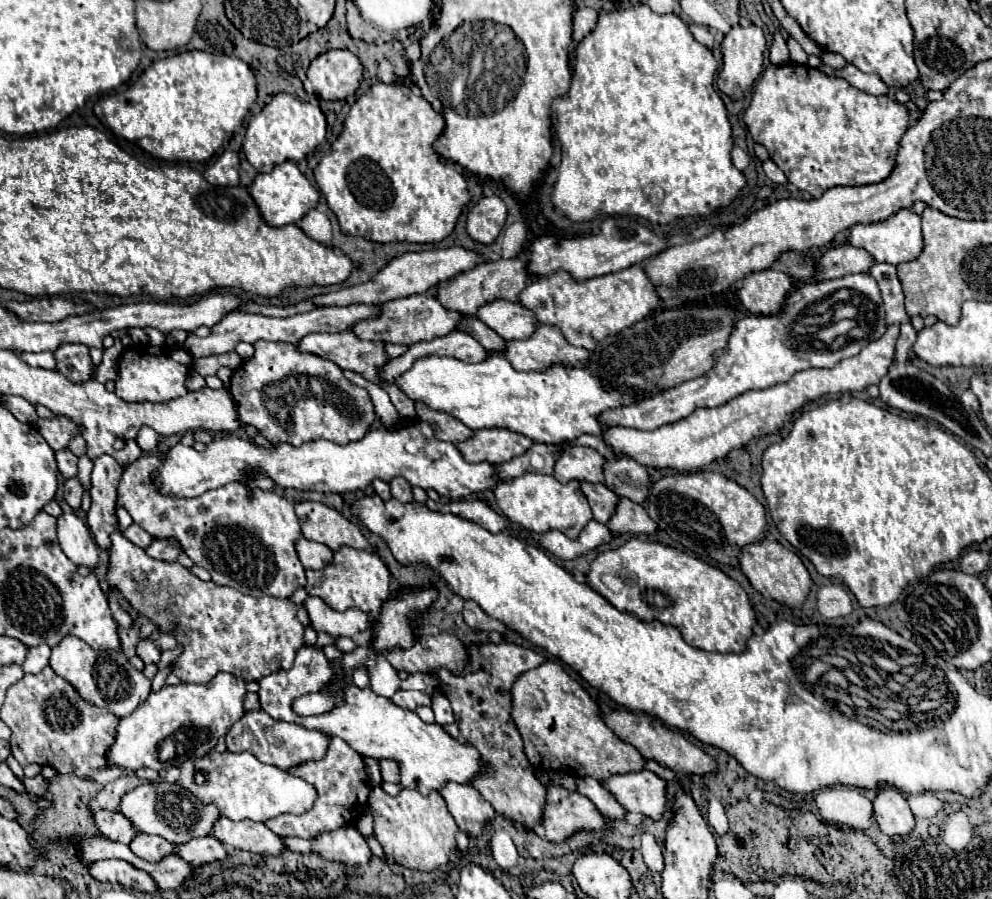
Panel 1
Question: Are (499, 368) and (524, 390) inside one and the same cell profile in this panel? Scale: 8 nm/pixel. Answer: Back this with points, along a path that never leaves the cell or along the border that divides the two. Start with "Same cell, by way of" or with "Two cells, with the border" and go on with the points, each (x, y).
Same cell, by way of (513, 377)

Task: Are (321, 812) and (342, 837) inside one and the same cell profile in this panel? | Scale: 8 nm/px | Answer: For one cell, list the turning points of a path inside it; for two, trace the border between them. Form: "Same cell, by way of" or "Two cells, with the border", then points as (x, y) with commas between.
Two cells, with the border (284, 837), (314, 839), (315, 836), (322, 835), (323, 832), (332, 832), (337, 830), (337, 828), (342, 828), (343, 826), (356, 825)

